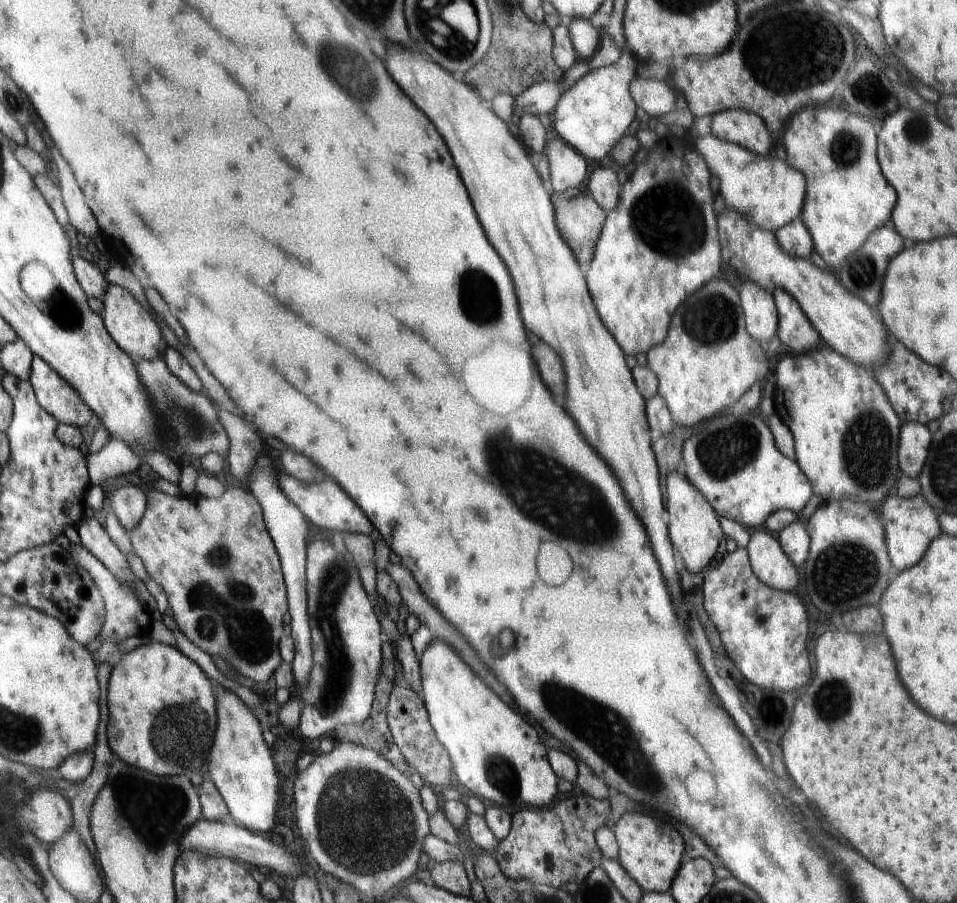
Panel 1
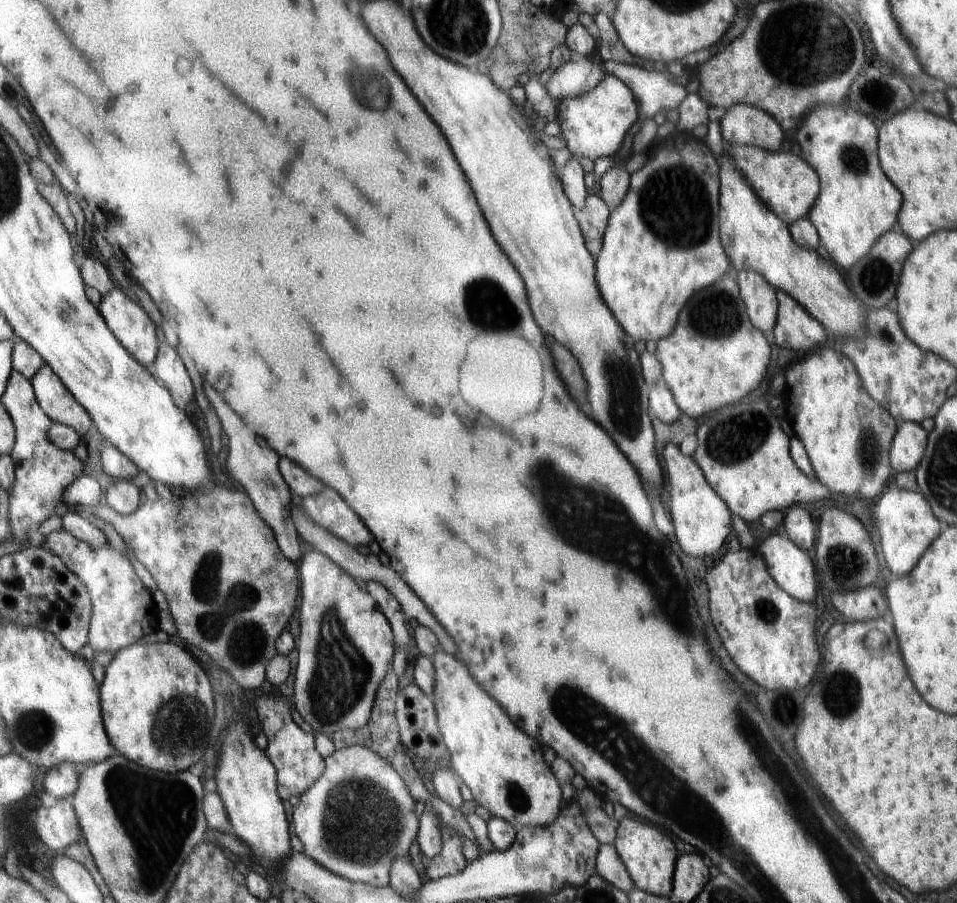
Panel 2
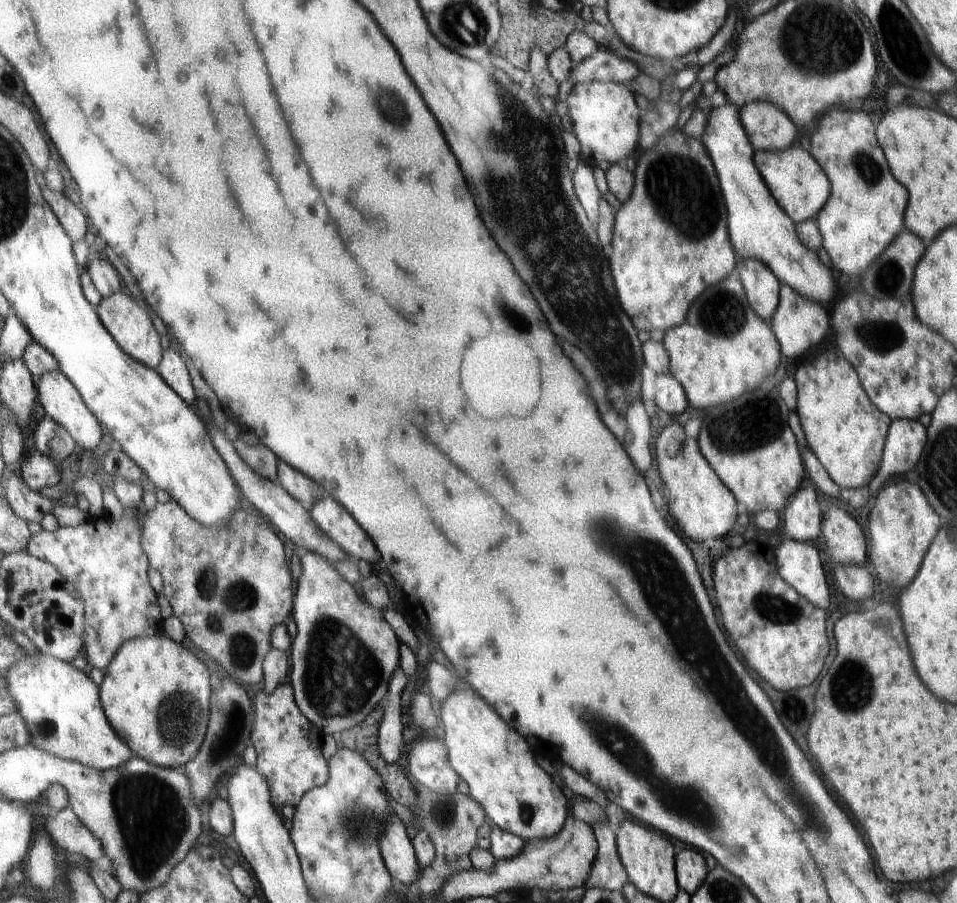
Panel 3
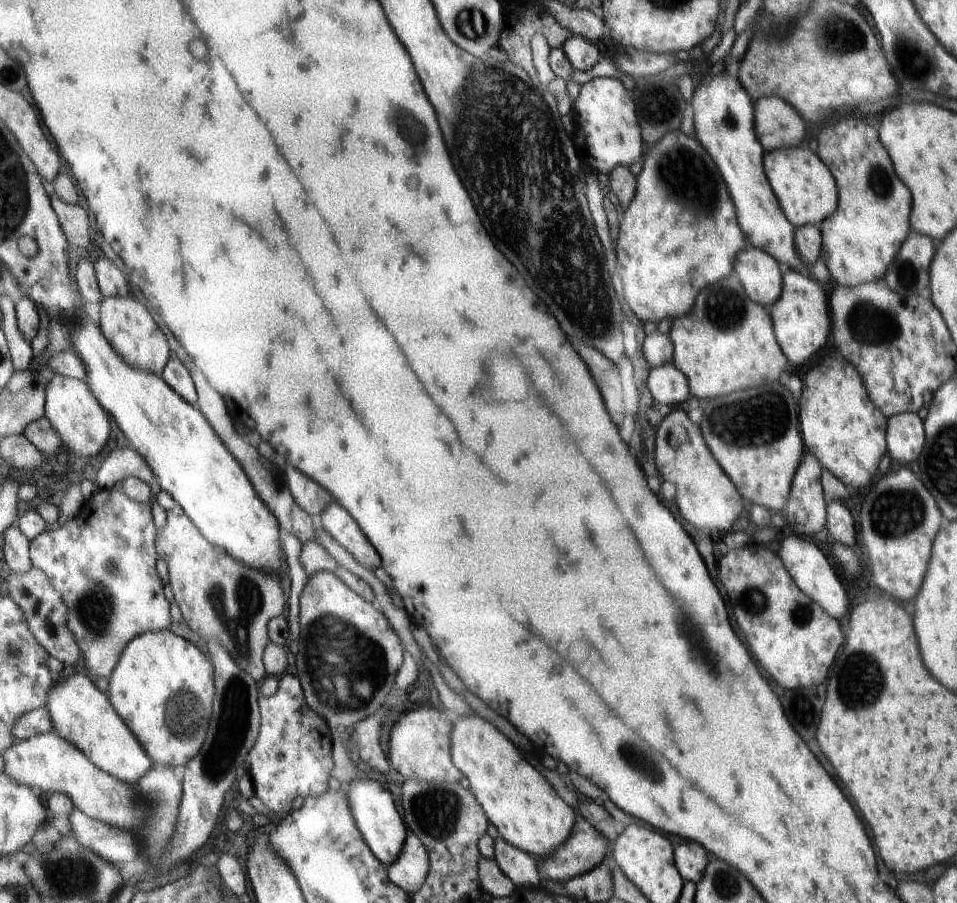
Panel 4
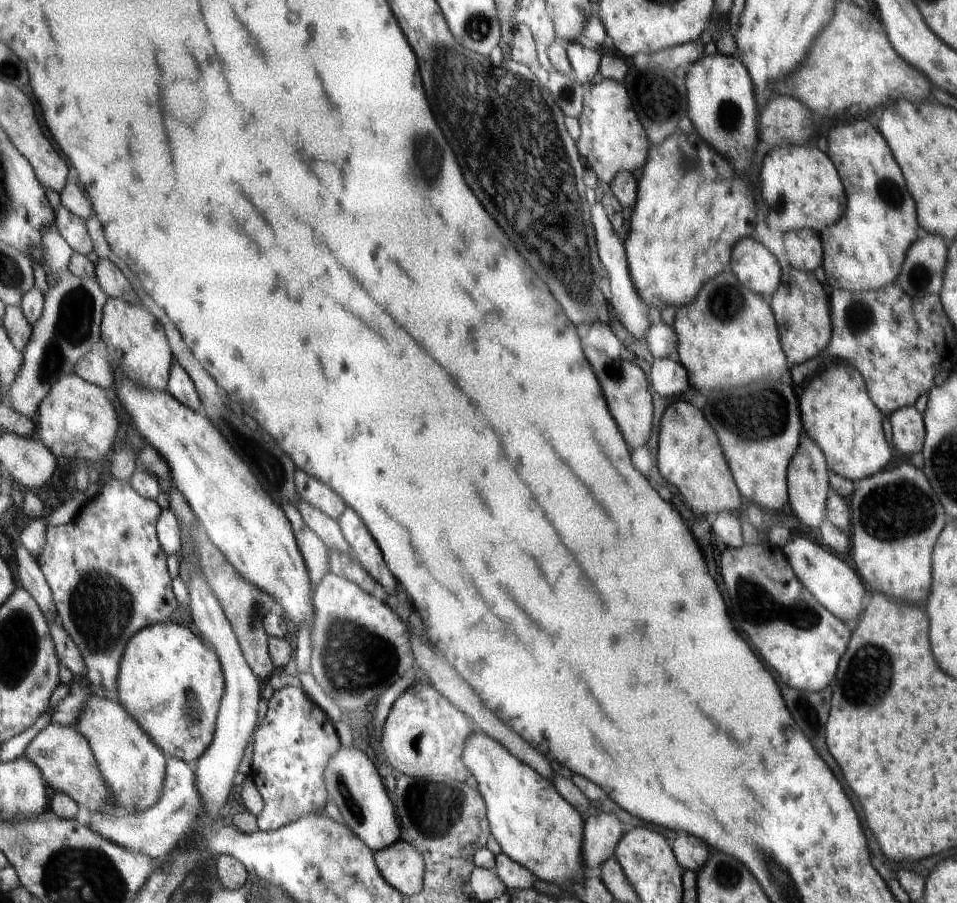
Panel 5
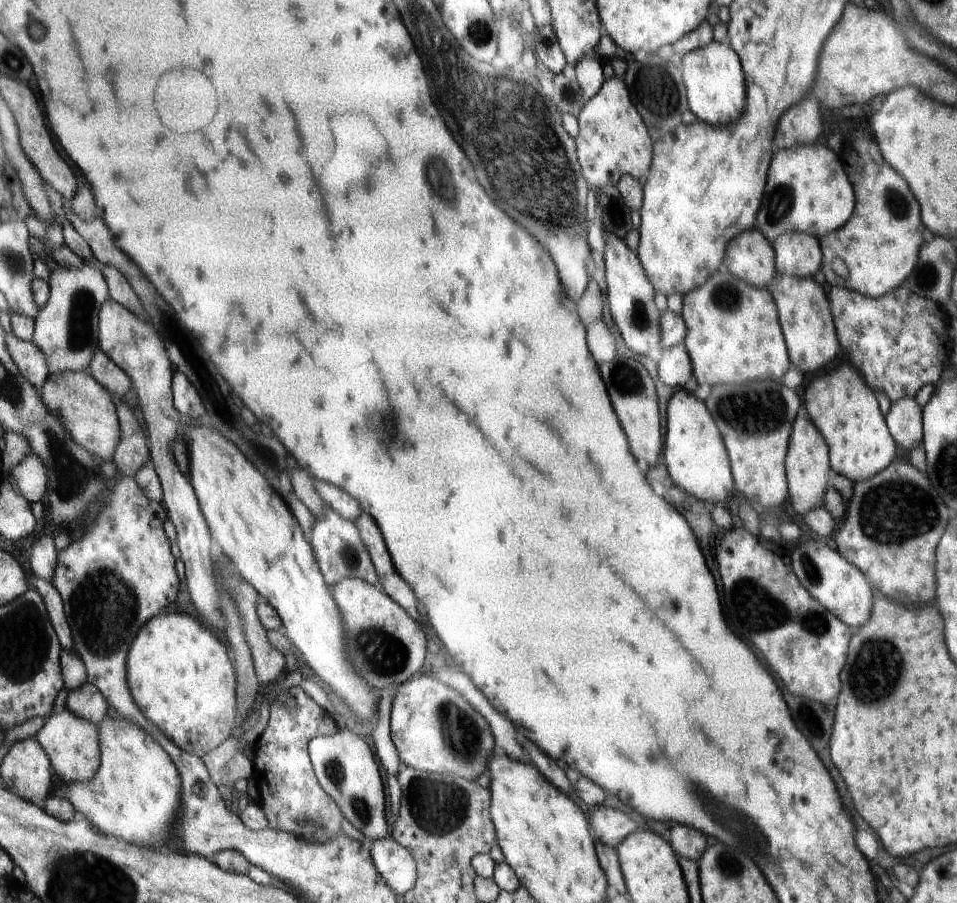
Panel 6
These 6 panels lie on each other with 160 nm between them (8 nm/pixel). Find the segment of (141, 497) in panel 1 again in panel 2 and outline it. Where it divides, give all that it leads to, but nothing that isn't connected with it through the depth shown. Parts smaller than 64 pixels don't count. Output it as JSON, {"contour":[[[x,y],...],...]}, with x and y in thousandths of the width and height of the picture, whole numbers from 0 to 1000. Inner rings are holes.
{"contour":[[[123,530],[112,543],[112,557],[129,570],[141,568],[148,558],[147,536],[148,533]]]}

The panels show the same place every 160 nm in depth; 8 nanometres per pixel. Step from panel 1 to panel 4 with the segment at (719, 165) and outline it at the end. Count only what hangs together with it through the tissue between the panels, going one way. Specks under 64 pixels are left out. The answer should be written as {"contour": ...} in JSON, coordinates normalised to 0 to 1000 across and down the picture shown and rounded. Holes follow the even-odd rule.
{"contour":[[[816,164],[800,167],[799,192],[807,204],[809,215],[815,221],[817,233],[831,252],[840,249],[858,249],[876,226],[876,209],[863,179],[855,171],[842,164]]]}

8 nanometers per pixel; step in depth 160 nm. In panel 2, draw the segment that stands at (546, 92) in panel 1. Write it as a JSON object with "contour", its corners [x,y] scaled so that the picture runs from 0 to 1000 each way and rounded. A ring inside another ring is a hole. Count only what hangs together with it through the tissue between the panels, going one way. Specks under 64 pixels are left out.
{"contour":[[[598,58],[597,65],[582,75],[569,93],[576,110],[583,114],[617,102],[633,81],[626,69]]]}

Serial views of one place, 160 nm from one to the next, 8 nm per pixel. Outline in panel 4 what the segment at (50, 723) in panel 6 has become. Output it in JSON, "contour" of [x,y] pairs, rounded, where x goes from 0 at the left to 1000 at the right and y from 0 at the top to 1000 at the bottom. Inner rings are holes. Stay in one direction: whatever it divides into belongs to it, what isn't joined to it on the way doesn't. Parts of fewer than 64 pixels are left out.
{"contour":[[[59,808],[20,821],[3,836],[6,844],[5,855],[20,867],[25,867],[46,879],[67,878],[78,888],[79,896],[138,922],[148,937],[145,951],[157,953],[159,962],[163,961],[164,952],[173,944],[177,932],[180,931],[188,899],[189,884],[192,882],[192,869],[184,863],[181,849],[160,845],[157,855],[146,864],[145,868],[125,865],[118,857],[103,849],[87,831],[69,819]]]}

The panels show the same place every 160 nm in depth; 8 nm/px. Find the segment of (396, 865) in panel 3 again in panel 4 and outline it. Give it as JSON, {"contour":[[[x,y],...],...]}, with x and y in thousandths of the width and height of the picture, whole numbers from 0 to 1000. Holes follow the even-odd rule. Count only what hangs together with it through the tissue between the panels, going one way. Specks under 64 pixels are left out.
{"contour":[[[391,859],[387,865],[372,864],[372,866],[357,867],[356,874],[363,879],[366,893],[369,896],[370,908],[373,916],[380,925],[381,932],[390,946],[405,961],[415,950],[419,948],[424,928],[424,917],[420,906],[414,899],[414,893],[410,888],[409,877],[399,873],[398,864],[393,866]]]}

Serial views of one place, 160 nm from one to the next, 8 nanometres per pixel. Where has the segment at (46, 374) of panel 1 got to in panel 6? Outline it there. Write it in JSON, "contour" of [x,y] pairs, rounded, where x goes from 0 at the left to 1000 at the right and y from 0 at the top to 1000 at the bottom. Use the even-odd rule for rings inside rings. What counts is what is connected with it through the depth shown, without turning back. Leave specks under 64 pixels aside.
{"contour":[[[91,411],[56,413],[44,433],[47,445],[65,463],[68,474],[90,498],[110,511],[120,509],[127,487],[126,460],[116,432]]]}

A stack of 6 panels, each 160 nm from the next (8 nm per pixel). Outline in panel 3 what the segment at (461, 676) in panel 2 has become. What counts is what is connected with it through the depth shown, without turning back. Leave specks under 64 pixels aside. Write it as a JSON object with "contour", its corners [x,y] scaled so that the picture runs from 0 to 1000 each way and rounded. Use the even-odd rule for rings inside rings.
{"contour":[[[481,752],[476,762],[461,779],[459,786],[464,802],[464,819],[468,831],[469,844],[481,858],[482,864],[489,868],[490,880],[496,885],[510,903],[529,921],[542,926],[548,932],[581,926],[587,919],[594,904],[594,888],[579,864],[558,844],[554,826],[550,817],[545,817],[528,796],[510,780],[503,770]]]}

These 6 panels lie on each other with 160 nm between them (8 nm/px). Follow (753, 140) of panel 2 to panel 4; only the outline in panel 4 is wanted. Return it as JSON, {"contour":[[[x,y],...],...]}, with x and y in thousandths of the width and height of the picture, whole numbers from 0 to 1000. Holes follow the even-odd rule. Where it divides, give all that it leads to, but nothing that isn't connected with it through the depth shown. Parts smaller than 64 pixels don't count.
{"contour":[[[814,106],[792,110],[789,131],[791,153],[801,167],[834,163],[842,148],[834,122]]]}

